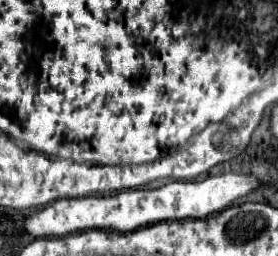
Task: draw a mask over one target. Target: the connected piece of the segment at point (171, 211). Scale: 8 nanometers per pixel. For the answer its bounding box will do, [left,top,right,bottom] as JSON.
[25,175,259,237]

